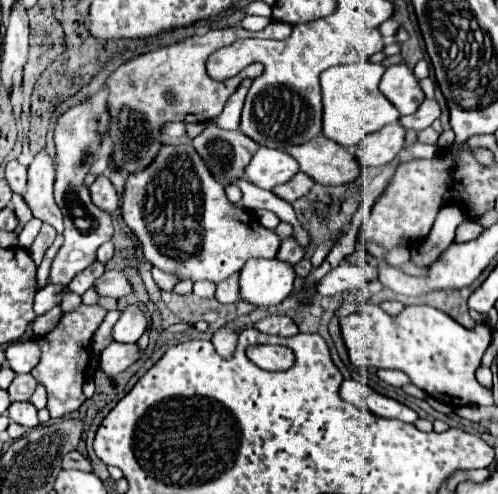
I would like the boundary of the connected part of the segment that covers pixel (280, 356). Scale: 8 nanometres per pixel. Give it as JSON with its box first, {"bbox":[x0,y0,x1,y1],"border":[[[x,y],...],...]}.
{"bbox":[246,346,294,370],"border":[[[250,346],[246,356],[262,370],[288,370],[294,364],[292,350],[284,346]]]}

